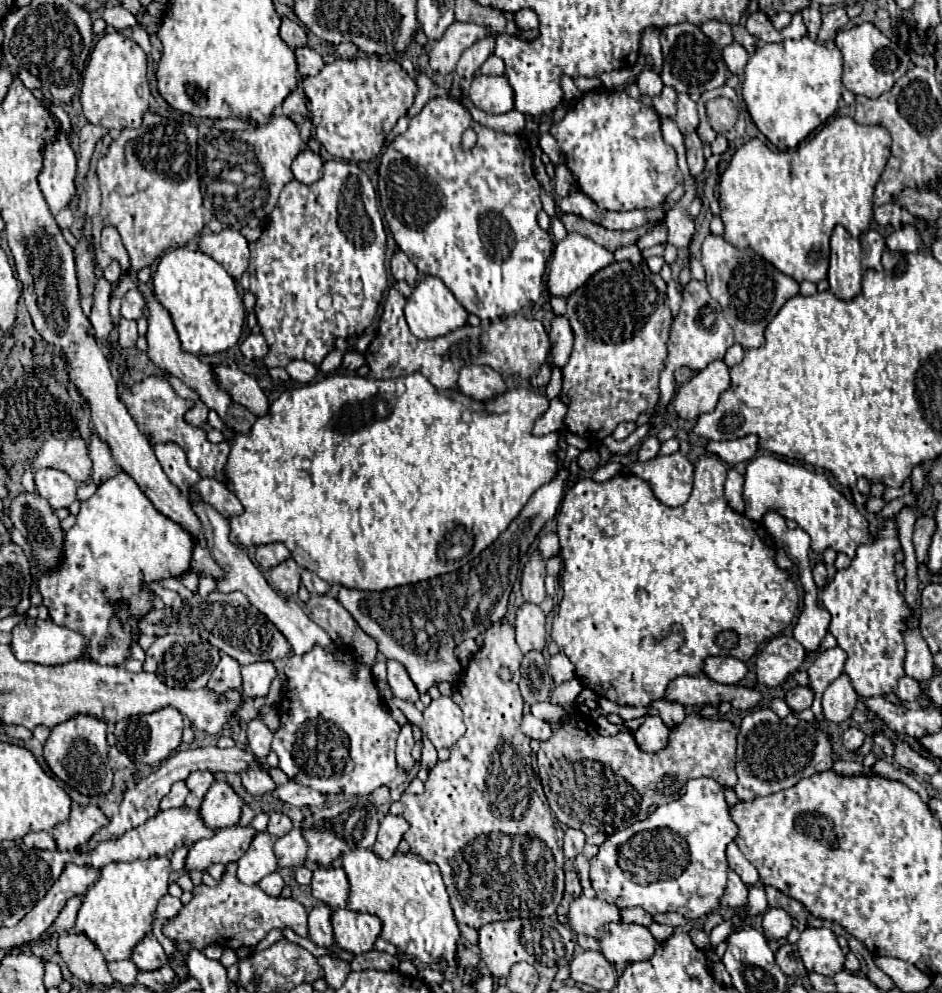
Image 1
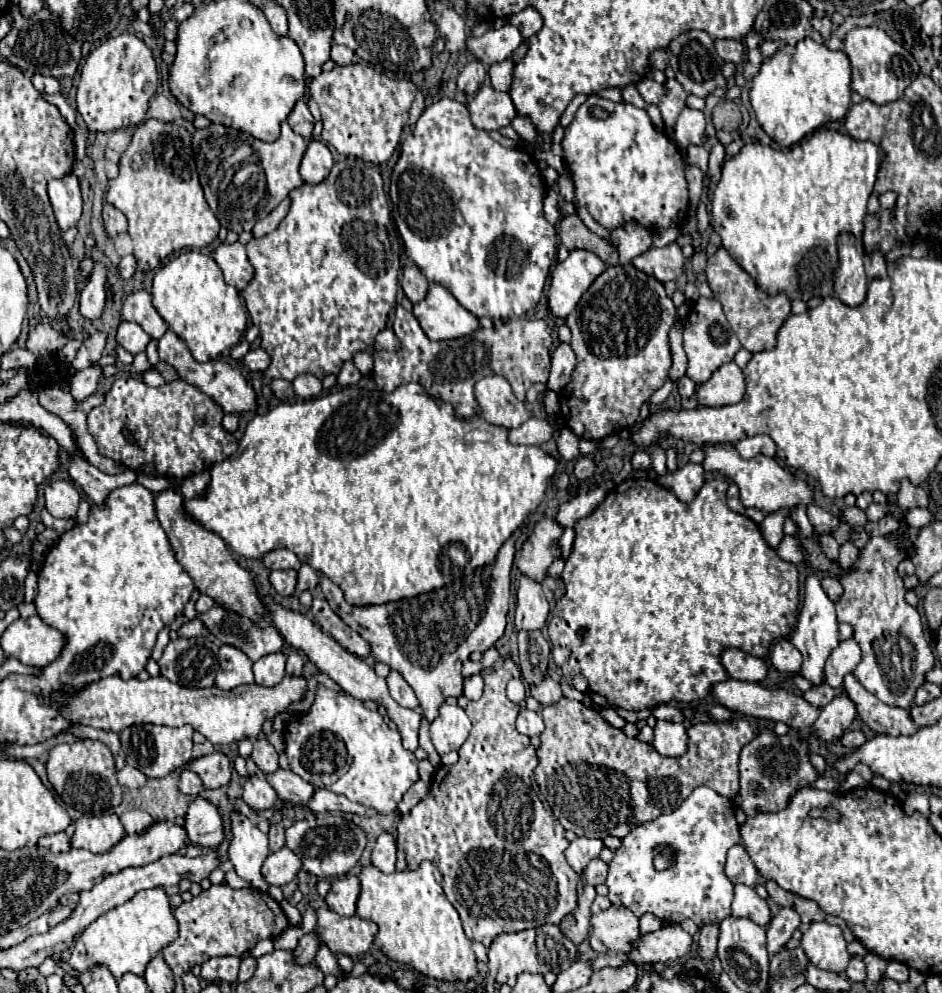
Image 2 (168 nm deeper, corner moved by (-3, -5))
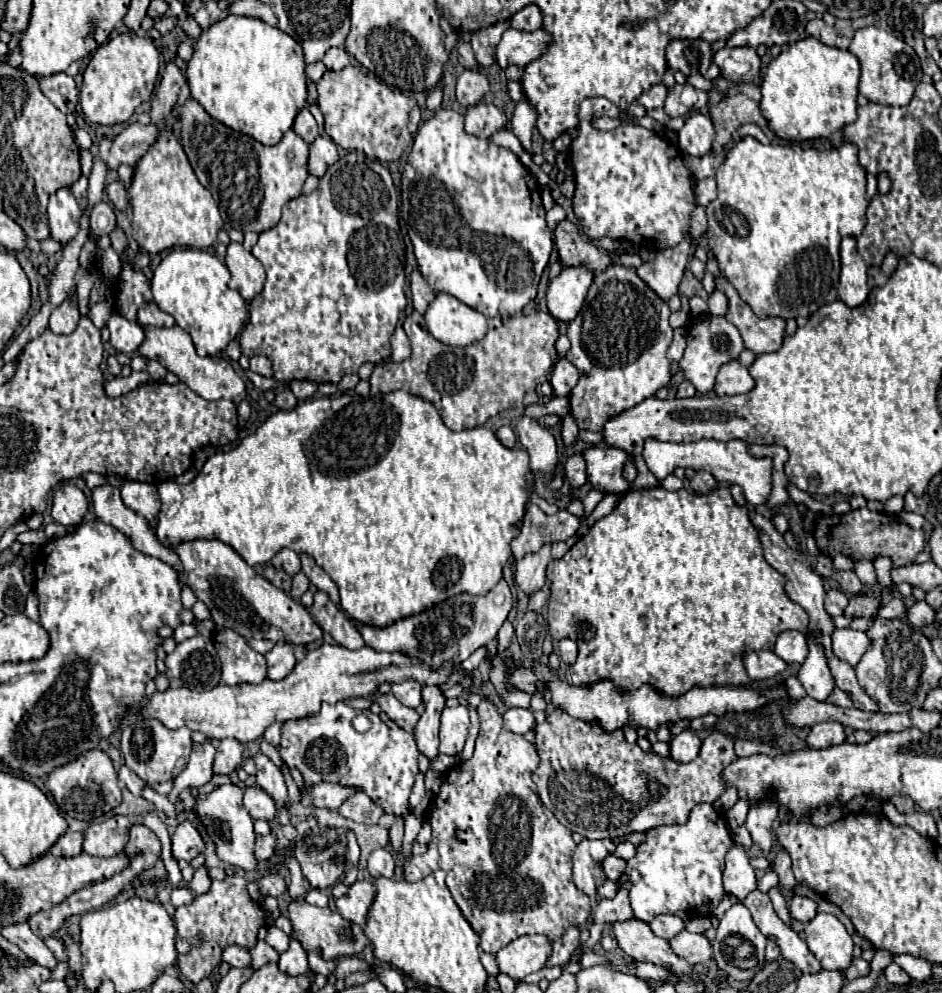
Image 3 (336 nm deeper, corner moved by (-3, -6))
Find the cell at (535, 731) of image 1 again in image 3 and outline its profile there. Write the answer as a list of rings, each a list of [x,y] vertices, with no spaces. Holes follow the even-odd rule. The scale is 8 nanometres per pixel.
[[[508,708],[504,714],[504,728],[516,734],[526,734],[534,728],[534,714],[526,708]]]

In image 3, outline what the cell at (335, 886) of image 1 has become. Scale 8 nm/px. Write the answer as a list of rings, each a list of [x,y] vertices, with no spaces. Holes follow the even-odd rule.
[[[366,880],[354,882],[350,886],[348,894],[344,894],[336,900],[336,908],[346,920],[352,920],[352,922],[364,926],[374,896],[376,896],[376,888],[372,882],[366,882]]]

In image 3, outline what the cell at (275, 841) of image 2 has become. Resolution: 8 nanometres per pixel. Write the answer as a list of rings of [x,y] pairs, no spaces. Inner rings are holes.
[[[268,834],[268,836],[256,836],[256,844],[254,844],[254,856],[260,864],[268,862],[274,856],[276,850],[276,836]]]

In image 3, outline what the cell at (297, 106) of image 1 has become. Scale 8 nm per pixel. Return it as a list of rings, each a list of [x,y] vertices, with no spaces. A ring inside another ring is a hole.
[[[302,108],[300,114],[296,116],[296,122],[294,122],[294,128],[292,128],[304,142],[312,144],[318,136],[318,124],[314,120],[314,116],[310,114],[308,108]]]

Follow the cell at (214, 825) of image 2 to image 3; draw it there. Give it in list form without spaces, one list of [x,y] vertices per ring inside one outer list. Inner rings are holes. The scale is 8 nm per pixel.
[[[190,822],[178,824],[178,828],[172,836],[172,856],[174,856],[174,860],[190,862],[202,850],[204,850],[204,840],[200,838],[198,830]]]

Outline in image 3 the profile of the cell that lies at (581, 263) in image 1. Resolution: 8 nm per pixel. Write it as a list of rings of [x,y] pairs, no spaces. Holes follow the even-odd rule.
[[[584,266],[564,268],[546,290],[548,310],[556,320],[570,322],[580,312],[586,292],[594,280],[594,274]]]

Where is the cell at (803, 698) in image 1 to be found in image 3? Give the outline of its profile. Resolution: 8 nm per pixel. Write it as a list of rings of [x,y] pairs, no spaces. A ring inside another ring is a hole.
[[[834,688],[832,696],[830,696],[826,702],[830,702],[830,704],[836,704],[836,706],[844,706],[844,708],[852,708],[852,706],[854,706],[852,698],[850,698],[846,692],[842,692],[840,688]]]

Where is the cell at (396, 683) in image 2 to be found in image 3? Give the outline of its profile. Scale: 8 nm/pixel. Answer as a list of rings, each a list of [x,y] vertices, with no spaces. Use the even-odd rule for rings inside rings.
[[[404,680],[400,684],[392,684],[392,694],[408,708],[418,708],[422,702],[422,686],[414,680]]]

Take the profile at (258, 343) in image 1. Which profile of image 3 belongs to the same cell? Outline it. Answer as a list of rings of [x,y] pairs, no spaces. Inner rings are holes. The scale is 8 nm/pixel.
[[[254,356],[250,360],[250,370],[256,372],[256,374],[260,374],[260,376],[270,378],[272,376],[272,362],[266,356]]]

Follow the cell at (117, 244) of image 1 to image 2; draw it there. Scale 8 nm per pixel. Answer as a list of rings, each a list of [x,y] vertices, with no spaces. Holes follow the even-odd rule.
[[[104,203],[104,227],[112,239],[116,239],[120,233],[126,233],[126,227],[128,227],[126,217],[114,207],[108,207],[108,203]]]

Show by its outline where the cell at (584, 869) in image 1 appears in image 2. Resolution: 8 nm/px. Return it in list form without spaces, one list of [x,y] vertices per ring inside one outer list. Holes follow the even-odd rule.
[[[592,859],[590,863],[588,863],[588,867],[584,869],[584,879],[586,879],[586,883],[588,885],[600,885],[600,883],[604,883],[604,879],[606,879],[606,871],[608,871],[608,865],[604,863],[604,861],[600,861],[600,859]]]

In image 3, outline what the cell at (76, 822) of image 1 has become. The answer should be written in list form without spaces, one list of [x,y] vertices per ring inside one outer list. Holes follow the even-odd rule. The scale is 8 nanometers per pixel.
[[[112,816],[104,822],[94,822],[84,832],[84,852],[100,858],[116,856],[128,844],[128,830],[130,820],[126,816]]]

